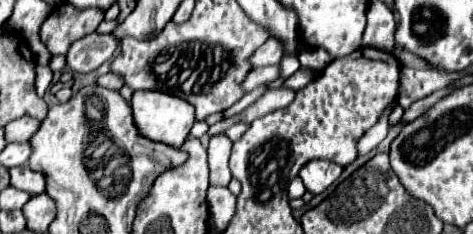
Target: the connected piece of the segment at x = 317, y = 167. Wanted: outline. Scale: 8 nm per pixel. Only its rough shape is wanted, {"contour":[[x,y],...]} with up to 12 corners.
{"contour":[[313,159],[299,177],[307,191],[323,193],[341,175],[333,161]]}

